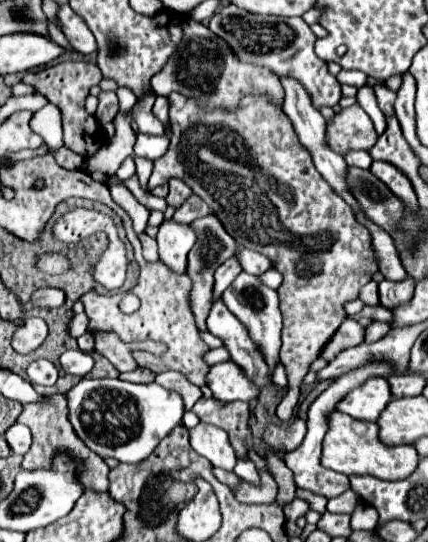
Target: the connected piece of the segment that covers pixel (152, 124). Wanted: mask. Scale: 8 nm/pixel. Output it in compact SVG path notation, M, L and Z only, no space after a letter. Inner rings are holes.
M146 91L144 97L138 99L136 105L132 107L134 121L138 125L138 133L146 133L146 135L162 135L164 133L164 125L152 113L154 99L156 99L156 93L154 91Z

